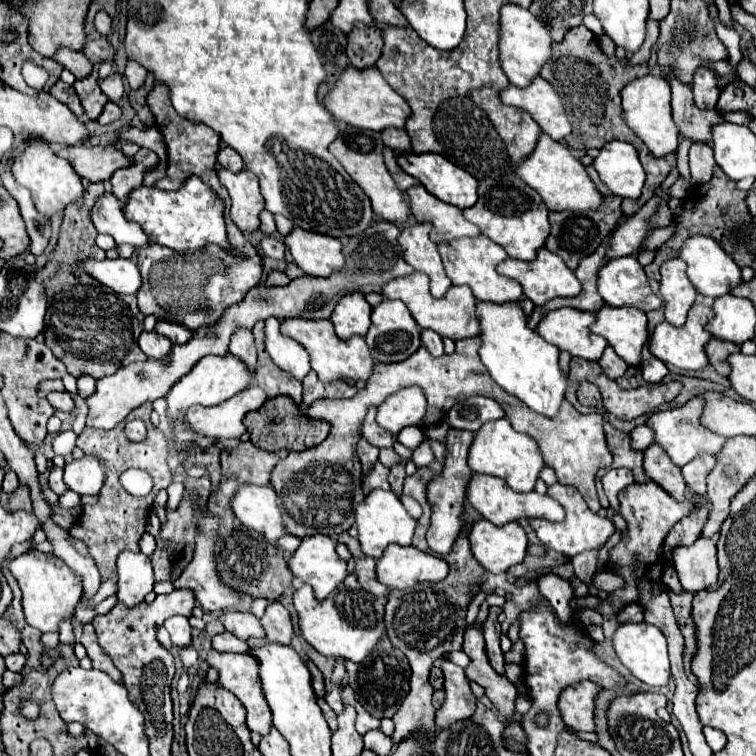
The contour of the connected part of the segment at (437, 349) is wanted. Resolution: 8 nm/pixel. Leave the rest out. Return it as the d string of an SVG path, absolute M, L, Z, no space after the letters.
M423 330L421 332L421 340L423 340L423 346L433 354L433 356L443 356L445 350L443 350L443 342L441 342L441 336L433 330Z

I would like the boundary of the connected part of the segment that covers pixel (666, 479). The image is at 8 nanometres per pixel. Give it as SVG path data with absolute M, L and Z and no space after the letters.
M655 442L643 452L645 456L645 474L649 480L661 484L661 488L665 488L673 498L683 500L685 498L685 480L681 476L681 470L667 458L667 454L661 450L661 446L657 446Z

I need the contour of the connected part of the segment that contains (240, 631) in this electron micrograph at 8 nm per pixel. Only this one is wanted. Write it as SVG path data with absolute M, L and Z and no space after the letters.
M227 612L223 620L225 630L235 634L241 640L247 638L263 638L265 630L259 624L259 618L255 618L251 612Z

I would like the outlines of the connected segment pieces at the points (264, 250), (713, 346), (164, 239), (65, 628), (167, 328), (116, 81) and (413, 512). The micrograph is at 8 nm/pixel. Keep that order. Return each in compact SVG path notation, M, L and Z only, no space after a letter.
M273 236L263 238L261 240L261 256L267 256L271 260L283 260L283 256L285 256L285 244L279 242Z
M713 338L713 342L709 342L705 346L705 352L709 356L709 364L721 374L721 376L729 376L729 362L727 362L727 356L731 352L737 352L739 346L735 346L733 342L723 342L723 340L717 340Z
M197 176L187 178L179 190L171 192L157 190L157 186L139 186L129 192L123 212L127 220L133 220L143 228L153 244L161 244L177 252L215 244L225 248L229 254L237 254L237 250L233 250L233 246L227 242L221 198L217 198L213 190L209 190L209 186L205 186L205 182L201 182Z
M65 620L59 626L59 642L67 644L67 646L75 646L75 634L71 632L71 622Z
M157 320L155 324L155 332L167 336L173 344L183 344L191 338L191 330L187 330L187 326L181 326L181 324L175 324L175 322L165 322L165 320Z
M109 74L107 78L103 78L101 80L101 90L103 90L103 94L109 98L109 100L113 100L113 102L119 102L121 100L121 96L123 96L123 80L121 80L121 74Z
M405 495L400 500L411 517L418 519L421 516L422 508L416 500Z

